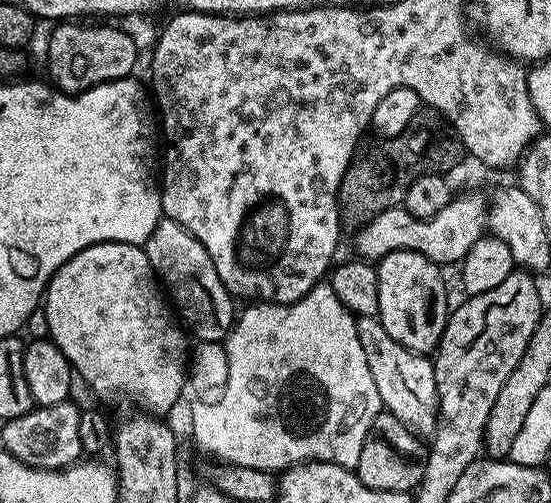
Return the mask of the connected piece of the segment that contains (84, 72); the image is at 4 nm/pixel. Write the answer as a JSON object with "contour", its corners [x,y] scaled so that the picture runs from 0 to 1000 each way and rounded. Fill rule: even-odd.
{"contour":[[[125,38],[116,46],[103,46],[103,50],[96,58],[96,68],[89,74],[89,99],[82,105],[82,121],[89,127],[89,147],[85,147],[87,159],[94,163],[102,175],[111,177],[116,185],[149,185],[151,181],[158,181],[165,173],[172,173],[174,169],[185,169],[187,165],[194,165],[196,161],[207,161],[209,157],[216,157],[218,153],[232,153],[236,147],[243,143],[241,135],[249,129],[249,89],[241,83],[241,74],[232,66],[227,58],[211,58],[205,50],[154,50],[162,46],[142,46],[138,40]]]}

